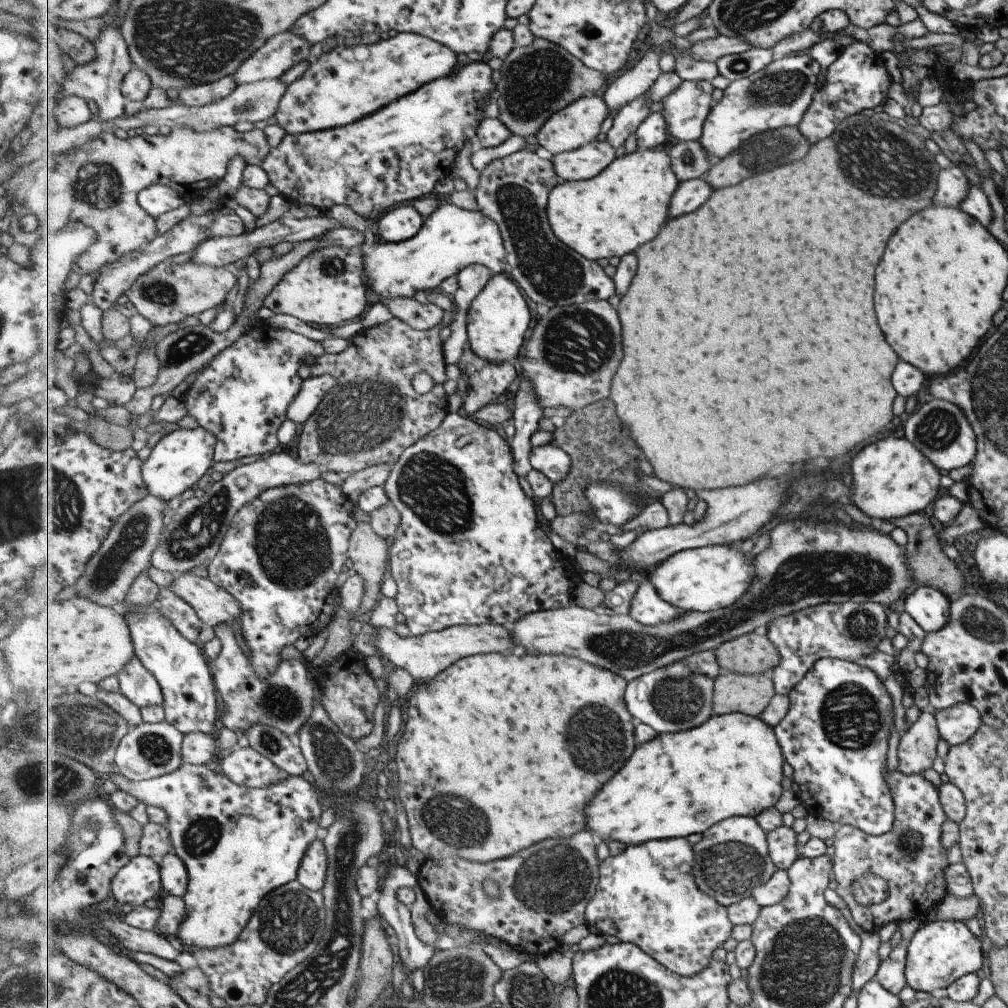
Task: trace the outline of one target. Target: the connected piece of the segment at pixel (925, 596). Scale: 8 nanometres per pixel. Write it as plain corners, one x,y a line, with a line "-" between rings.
921,585
903,597
903,608
921,630
932,633
948,623
950,601
940,590

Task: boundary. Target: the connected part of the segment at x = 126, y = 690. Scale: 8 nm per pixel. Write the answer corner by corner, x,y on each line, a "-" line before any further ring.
133,655
130,663
121,669
118,676
120,691
137,706
143,708
164,704
164,691
160,681
144,665
140,656

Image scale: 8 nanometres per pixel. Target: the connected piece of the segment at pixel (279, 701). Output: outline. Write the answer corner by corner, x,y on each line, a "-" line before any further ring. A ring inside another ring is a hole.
218,624
214,629
223,643
221,654
211,663
211,671
216,687
226,702
226,713
222,718
224,726
240,735
246,734
254,724
263,723
281,729
296,740
300,728
311,718
315,706
315,688
304,661
283,661
275,675
261,679
248,656
243,653
243,648
237,644
231,625

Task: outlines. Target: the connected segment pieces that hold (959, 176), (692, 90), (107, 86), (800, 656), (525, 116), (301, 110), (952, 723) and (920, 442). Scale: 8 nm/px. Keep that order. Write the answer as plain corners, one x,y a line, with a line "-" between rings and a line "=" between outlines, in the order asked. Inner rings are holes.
955,165
940,169
937,173
936,191
932,196
935,206
959,209
970,184
963,171
=
710,81
681,82
677,90
663,98
668,132
683,142
698,141
715,103
=
118,1
113,3
113,6
102,16
106,25
93,43
96,46
96,57
84,65
70,64
69,77
65,81
65,95
75,95
93,100
99,108
96,118
104,121
123,116
127,100
122,93
122,82
125,75
133,68
131,64
134,63
128,51
122,27
115,24
117,14
119,14
=
852,603
843,604
820,604
794,612
783,619
777,619
764,632
776,644
780,650
781,664
771,670
770,675
776,684
776,692
788,695
804,678
805,675
820,659
833,657
848,661
857,660
875,651
874,648
885,636
885,626
888,624
887,617
879,603
=
536,37
531,46
516,46
511,51
511,54
503,60
500,70
501,78
497,82
498,92
496,100
500,111
499,118
508,126
511,133
524,137
528,141
535,139
540,128
556,112
567,108
571,103
575,103
580,98
597,94
605,86
605,82
607,82
605,73
592,69
565,47
539,37
=
398,33
394,37
380,39
372,44
343,44
323,53
317,60
311,60
301,77
288,86
275,118
287,135
347,127
388,107
396,100
419,91
424,84
452,75
459,68
459,56
452,48
419,33
=
957,703
949,708
936,710
933,716
938,735
949,746
965,742
982,724
977,709
967,703
=
932,399
911,413
901,425
903,438
938,470
951,470
970,464
976,453
976,438
966,416
950,402

